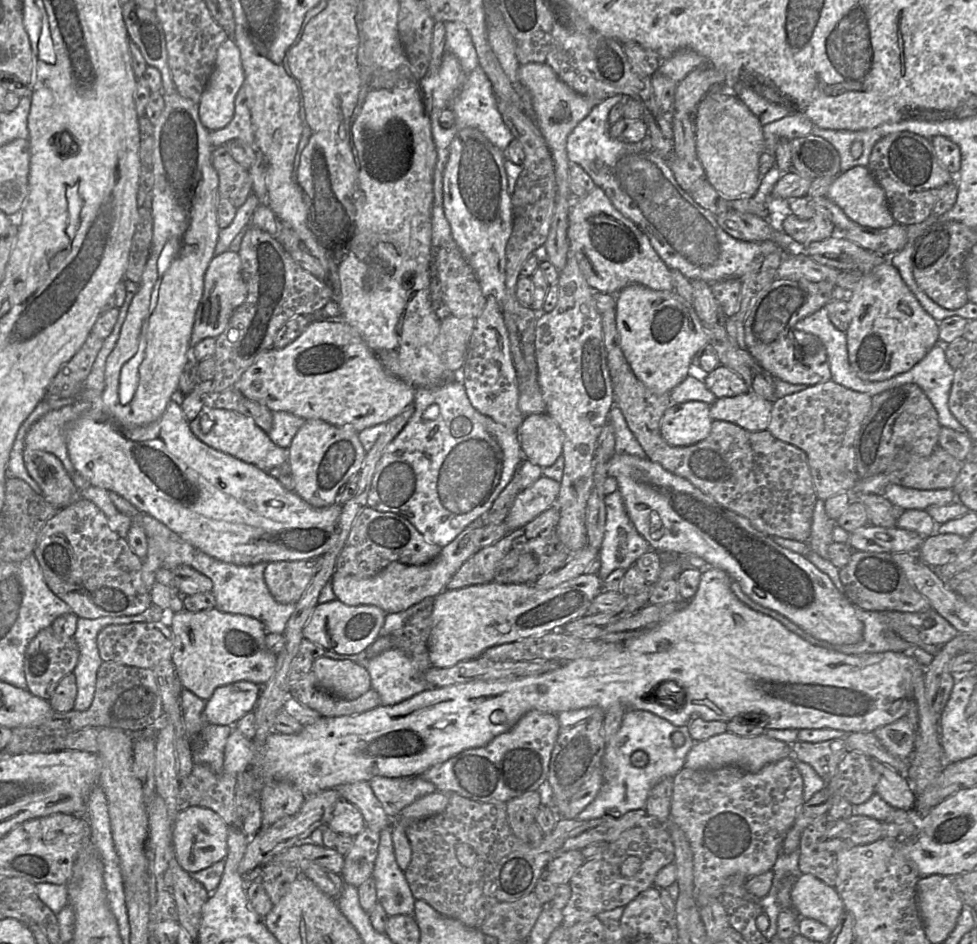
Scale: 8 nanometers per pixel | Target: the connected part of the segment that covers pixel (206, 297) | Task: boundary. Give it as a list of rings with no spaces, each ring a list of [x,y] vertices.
[[[226,251],[214,256],[204,275],[204,289],[195,313],[190,351],[201,340],[217,338],[227,327],[234,311],[247,298],[247,285],[241,273],[241,259],[237,252]]]

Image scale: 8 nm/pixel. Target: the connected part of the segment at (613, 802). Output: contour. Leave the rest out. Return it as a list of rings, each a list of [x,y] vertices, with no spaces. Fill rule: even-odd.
[[[628,709],[618,732],[606,744],[605,753],[600,767],[603,769],[603,786],[595,799],[578,815],[580,821],[593,820],[605,815],[613,815],[615,818],[622,817],[632,810],[644,809],[647,799],[653,787],[665,778],[674,776],[685,767],[686,757],[696,742],[690,735],[688,726],[675,726],[668,720],[644,710]],[[681,732],[684,743],[674,746],[671,740],[672,734]],[[636,751],[644,751],[649,762],[644,767],[636,767],[632,764],[631,757]]]

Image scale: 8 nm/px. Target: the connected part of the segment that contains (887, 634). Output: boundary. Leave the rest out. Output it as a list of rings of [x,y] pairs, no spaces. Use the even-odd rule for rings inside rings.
[[[731,582],[731,590],[736,595],[736,597],[749,608],[772,617],[776,621],[783,624],[791,632],[797,634],[807,642],[818,647],[835,650],[847,655],[881,653],[887,651],[911,652],[911,654],[922,666],[927,667],[932,663],[935,655],[926,652],[921,646],[923,644],[932,644],[941,647],[960,634],[956,628],[954,628],[947,620],[945,620],[932,608],[924,612],[866,611],[856,608],[856,615],[864,625],[862,640],[856,644],[835,645],[813,637],[778,612],[765,608],[752,601],[743,593],[737,582]]]

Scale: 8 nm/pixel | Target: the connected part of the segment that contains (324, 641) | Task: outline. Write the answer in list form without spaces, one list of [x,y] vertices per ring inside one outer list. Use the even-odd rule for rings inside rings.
[[[335,599],[316,605],[303,628],[303,638],[337,654],[359,654],[379,637],[386,615],[373,605],[348,606]]]

